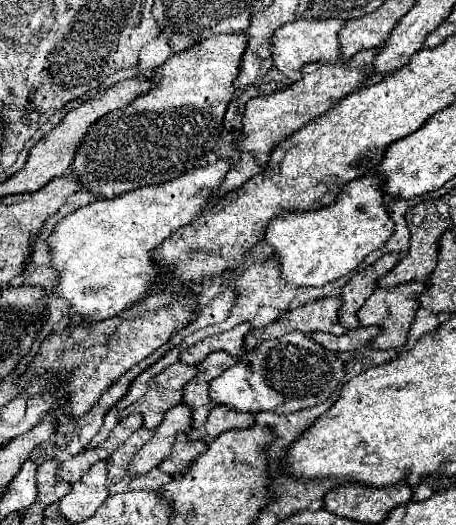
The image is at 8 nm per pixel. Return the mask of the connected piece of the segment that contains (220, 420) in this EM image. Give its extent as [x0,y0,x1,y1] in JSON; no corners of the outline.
[187,406,255,442]

